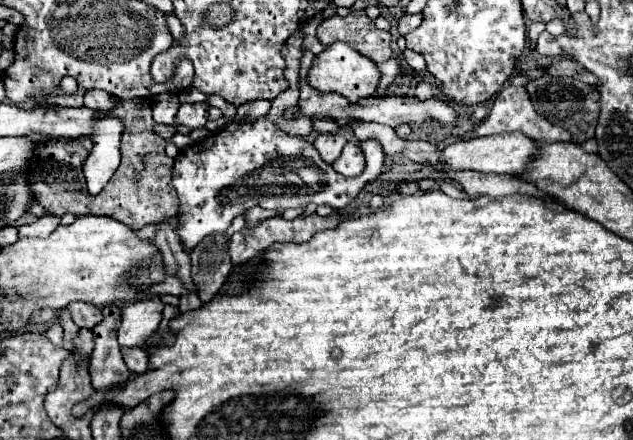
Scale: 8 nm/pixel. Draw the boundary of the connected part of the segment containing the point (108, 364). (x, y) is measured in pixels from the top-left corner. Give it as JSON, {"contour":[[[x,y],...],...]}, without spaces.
{"contour":[[[107,305],[103,307],[103,321],[93,327],[95,333],[95,349],[91,355],[89,371],[93,377],[93,387],[113,387],[121,381],[125,381],[131,371],[127,369],[119,343],[117,343],[117,329],[121,323],[121,307],[119,305]]]}

